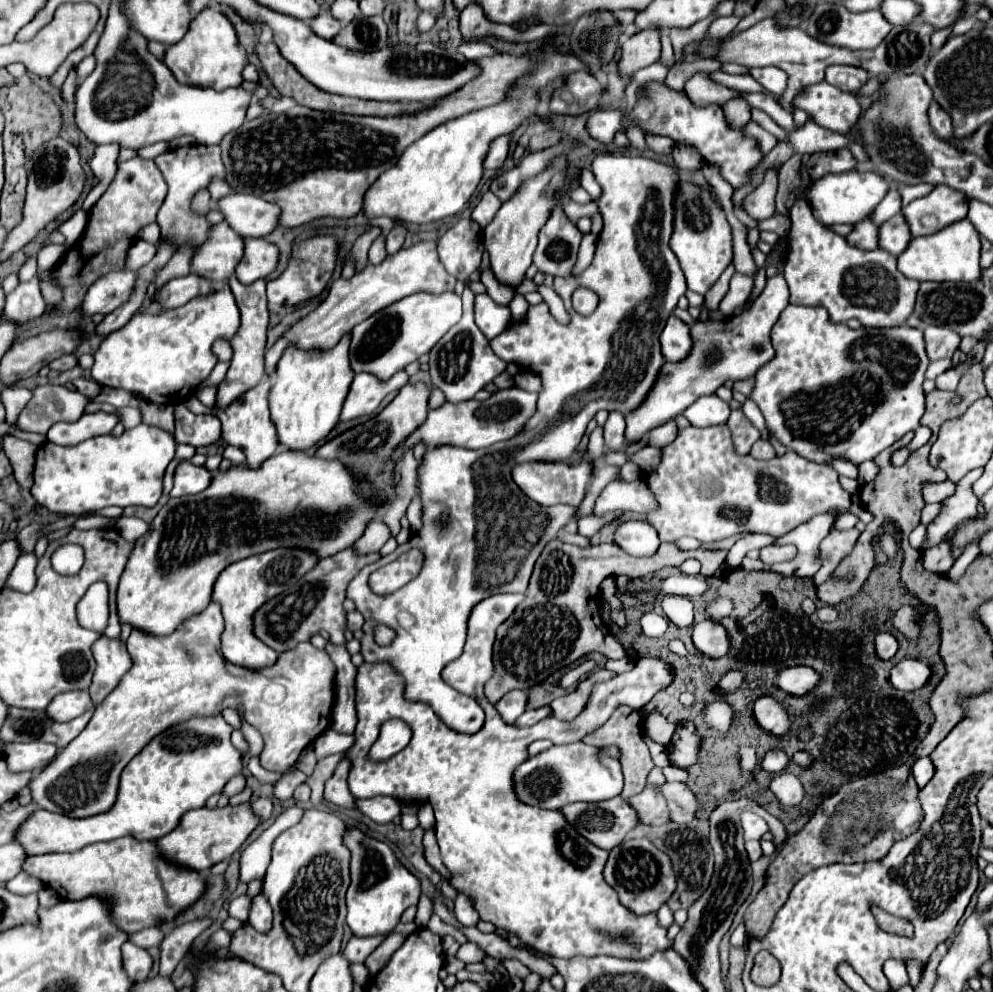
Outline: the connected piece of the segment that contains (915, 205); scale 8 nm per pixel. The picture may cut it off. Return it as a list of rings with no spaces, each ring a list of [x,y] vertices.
[[[935,186],[931,194],[913,200],[901,212],[911,226],[911,234],[925,236],[963,220],[967,216],[967,210],[969,198],[963,192],[957,192],[949,186]]]

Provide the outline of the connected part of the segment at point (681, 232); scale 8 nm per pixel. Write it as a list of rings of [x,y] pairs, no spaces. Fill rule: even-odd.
[[[681,178],[677,186],[677,198],[673,198],[673,236],[669,240],[671,250],[681,262],[681,268],[687,278],[687,288],[705,296],[705,292],[717,282],[721,272],[733,260],[733,242],[731,242],[731,226],[725,220],[725,212],[717,206],[711,192],[703,186]]]

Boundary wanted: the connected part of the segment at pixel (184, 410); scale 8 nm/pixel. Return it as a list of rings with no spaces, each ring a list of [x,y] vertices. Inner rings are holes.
[[[175,406],[175,440],[195,448],[209,446],[221,438],[221,422],[211,414],[193,414],[187,406]]]

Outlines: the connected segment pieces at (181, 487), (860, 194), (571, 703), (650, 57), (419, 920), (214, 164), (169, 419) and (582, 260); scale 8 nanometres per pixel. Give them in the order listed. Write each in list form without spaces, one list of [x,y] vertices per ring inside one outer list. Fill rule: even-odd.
[[[183,460],[175,470],[175,486],[171,490],[173,498],[203,492],[213,480],[213,474],[205,466],[193,466],[189,460]]]
[[[845,172],[845,174],[827,174],[821,180],[813,184],[809,190],[809,204],[813,208],[813,214],[817,220],[821,220],[827,226],[833,224],[857,224],[865,220],[875,206],[885,198],[891,184],[877,172]]]
[[[600,668],[592,672],[587,678],[579,682],[577,686],[577,692],[571,692],[567,696],[563,696],[561,700],[553,700],[551,708],[553,708],[553,716],[559,718],[559,720],[565,720],[565,722],[571,722],[575,720],[577,714],[583,712],[587,700],[589,700],[589,694],[593,690],[593,686],[597,682],[605,682],[605,680],[611,680],[615,672],[609,672],[609,670]]]
[[[645,28],[627,38],[623,42],[623,58],[617,64],[619,74],[623,78],[629,78],[639,68],[657,62],[661,56],[661,36],[663,28]]]
[[[421,896],[421,902],[417,906],[417,916],[415,916],[415,926],[421,930],[421,928],[427,928],[427,922],[433,914],[433,902],[427,898],[427,896]]]
[[[205,144],[181,146],[181,148],[173,148],[173,150],[157,156],[155,162],[161,168],[165,182],[169,186],[167,198],[157,214],[157,224],[161,228],[159,240],[165,240],[165,242],[173,244],[175,248],[189,244],[189,246],[193,246],[193,252],[195,252],[203,244],[203,240],[209,236],[209,228],[213,228],[213,224],[205,218],[205,214],[195,214],[191,210],[191,200],[199,190],[207,188],[213,178],[225,180],[225,166],[221,160],[221,148],[217,144],[215,146],[205,146]]]
[[[141,402],[139,410],[143,410],[143,422],[145,424],[157,426],[157,428],[161,428],[173,436],[173,408],[171,406]]]
[[[589,232],[589,234],[585,234],[583,236],[583,242],[581,242],[581,248],[579,248],[579,258],[577,258],[577,264],[573,266],[573,272],[571,272],[571,276],[579,276],[585,268],[587,268],[587,264],[593,260],[593,252],[595,252],[595,236]]]

